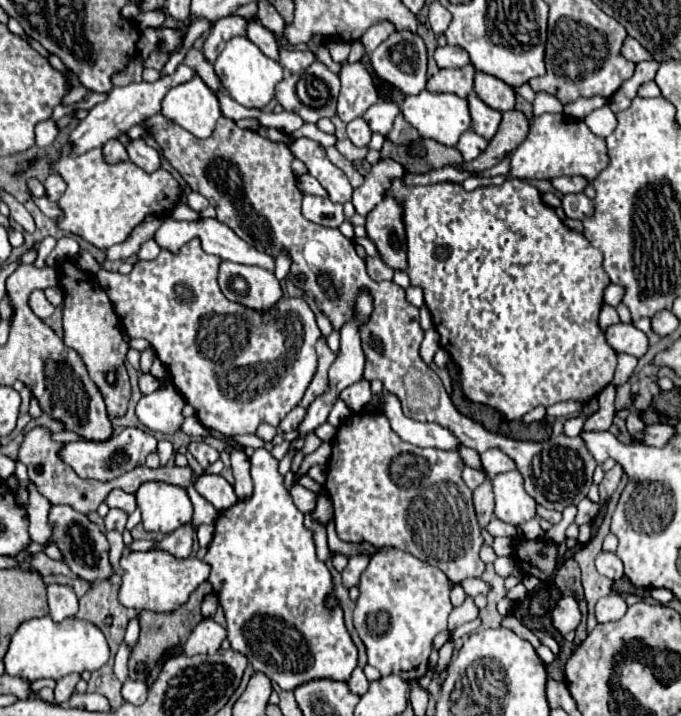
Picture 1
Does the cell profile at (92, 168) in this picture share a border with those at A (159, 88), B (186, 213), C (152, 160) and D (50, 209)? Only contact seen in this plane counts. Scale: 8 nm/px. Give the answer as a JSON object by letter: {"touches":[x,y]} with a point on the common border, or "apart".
{"A":{"touches":[81,153]},"B":{"touches":[173,209]},"C":{"touches":[142,168]},"D":{"touches":[60,211]}}

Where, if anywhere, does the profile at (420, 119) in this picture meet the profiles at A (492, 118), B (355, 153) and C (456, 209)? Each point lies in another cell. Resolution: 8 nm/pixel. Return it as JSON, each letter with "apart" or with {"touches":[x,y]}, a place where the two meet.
{"A":{"touches":[468,112]},"B":"apart","C":"apart"}

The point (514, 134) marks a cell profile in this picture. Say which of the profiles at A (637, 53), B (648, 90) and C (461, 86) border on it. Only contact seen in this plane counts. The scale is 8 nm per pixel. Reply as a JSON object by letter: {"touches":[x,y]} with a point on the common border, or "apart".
{"A":"apart","B":"apart","C":"apart"}

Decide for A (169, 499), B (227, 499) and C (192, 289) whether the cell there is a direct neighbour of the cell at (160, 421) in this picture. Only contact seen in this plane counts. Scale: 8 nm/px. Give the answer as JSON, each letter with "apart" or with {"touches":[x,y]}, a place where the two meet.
{"A":"apart","B":"apart","C":{"touches":[178,391]}}

